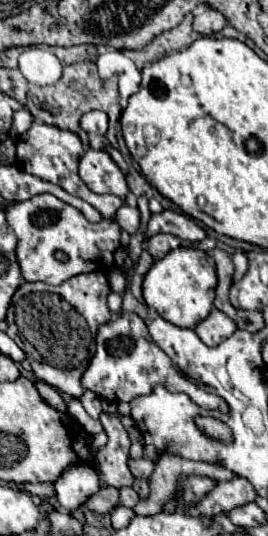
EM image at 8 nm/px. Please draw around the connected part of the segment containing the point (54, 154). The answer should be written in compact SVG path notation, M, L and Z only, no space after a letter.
M33 122L31 128L19 136L17 142L17 166L41 180L49 180L53 184L59 184L61 188L65 188L69 194L83 198L85 202L89 202L93 208L97 208L101 212L103 218L113 218L117 208L121 208L125 202L117 196L99 196L95 192L91 192L85 182L79 178L77 174L77 162L83 156L85 148L81 144L81 138L77 134L71 134L69 130L59 130L57 126L47 126L41 122Z

